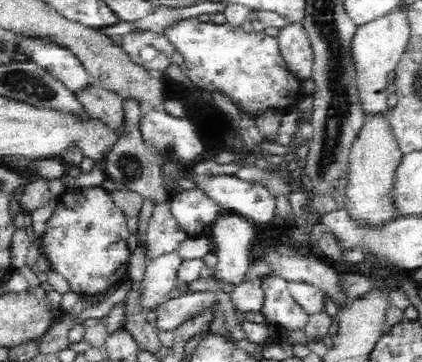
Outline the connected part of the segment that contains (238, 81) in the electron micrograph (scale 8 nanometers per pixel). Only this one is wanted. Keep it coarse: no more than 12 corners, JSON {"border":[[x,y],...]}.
{"border":[[192,17],[185,74],[258,118],[304,97],[278,37]]}

